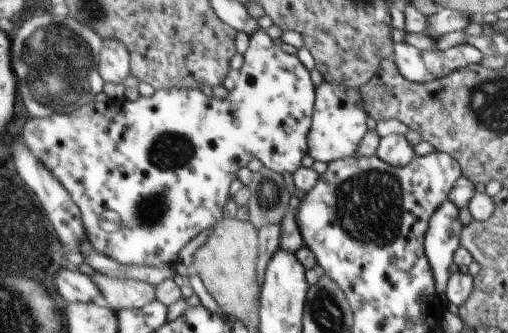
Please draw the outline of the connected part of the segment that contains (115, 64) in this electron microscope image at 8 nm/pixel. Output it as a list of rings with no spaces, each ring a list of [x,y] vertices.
[[[102,40],[97,70],[105,83],[121,84],[131,72],[130,52],[127,52],[127,48],[119,40]]]

